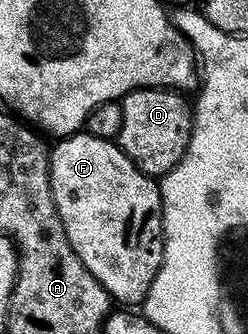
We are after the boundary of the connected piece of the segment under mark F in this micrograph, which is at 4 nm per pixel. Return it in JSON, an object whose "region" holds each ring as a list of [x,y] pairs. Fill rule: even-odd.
{"region":[[[81,131],[59,138],[55,144],[51,146],[48,159],[50,187],[54,195],[54,207],[58,207],[70,247],[74,247],[86,271],[90,271],[90,275],[102,283],[113,302],[120,304],[121,301],[124,307],[143,306],[150,283],[154,283],[154,275],[158,275],[164,250],[164,204],[160,202],[159,184],[137,169],[116,141],[98,139]]]}

